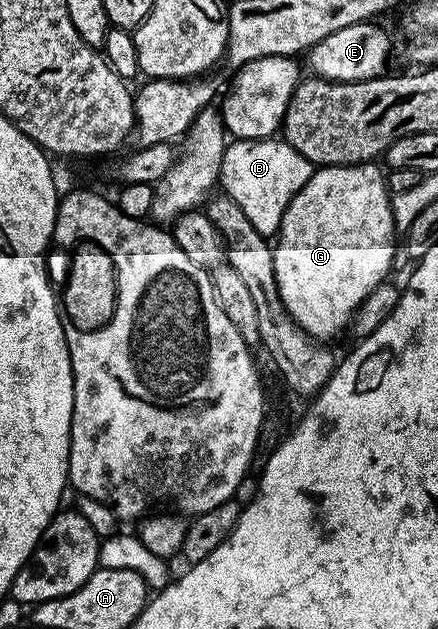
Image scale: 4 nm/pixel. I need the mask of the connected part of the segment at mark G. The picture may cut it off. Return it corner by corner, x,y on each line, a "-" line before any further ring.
362,164
350,166
321,166
312,173
311,179
295,193
289,208
285,208
285,216
279,225
277,241
274,243
275,252
275,271
277,272
277,288
281,292
281,300
293,316
293,320
301,327
310,338
316,340
327,340
323,338
335,338
343,329
345,331
352,325
352,318
357,313
359,306
379,285
386,283
391,270
391,261
395,258
395,238
397,231
393,212
391,211
391,194
389,193
388,183
385,181
385,174
382,169
378,170
375,164

